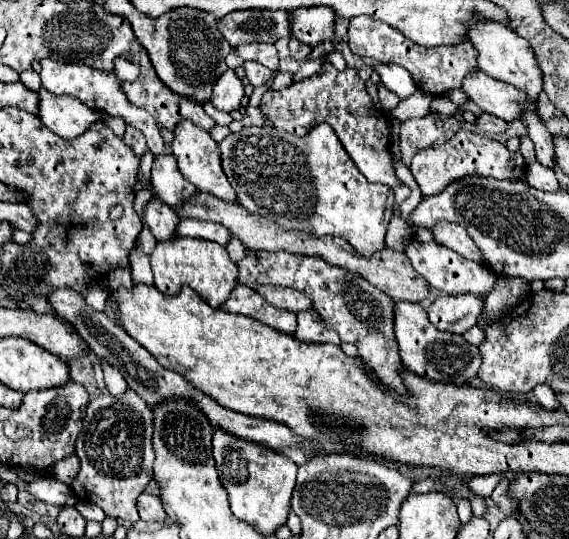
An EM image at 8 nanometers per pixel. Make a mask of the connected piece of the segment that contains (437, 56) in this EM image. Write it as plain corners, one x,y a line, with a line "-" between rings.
357,16
349,24
349,48
357,56
367,56
377,62
393,62
409,70
411,78
429,96
443,96
451,90
461,90
461,82
467,74
471,74
477,68
477,50
471,46
471,42
463,42
457,46
433,46
423,48
409,38
405,38
397,28
373,20
369,16

